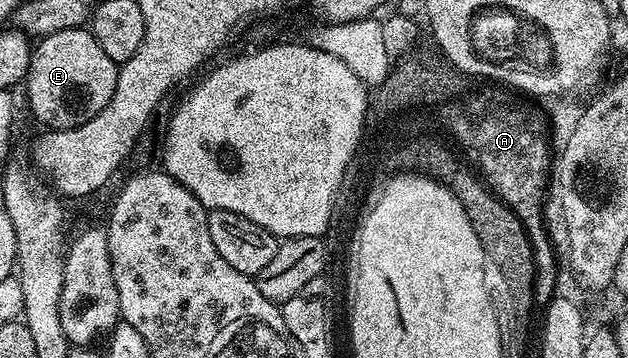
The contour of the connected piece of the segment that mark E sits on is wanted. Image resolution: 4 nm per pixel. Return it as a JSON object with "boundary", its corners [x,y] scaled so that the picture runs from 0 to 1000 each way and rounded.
{"boundary":[[[119,75],[105,81],[99,92],[72,98],[56,123],[48,170],[41,223],[45,299],[61,341],[72,344],[68,349],[72,358],[86,366],[110,366],[124,349],[137,349],[137,338],[143,338],[151,321],[162,316],[162,304],[169,304],[175,271],[182,271],[186,207],[188,179],[175,170],[175,159],[169,159],[169,148],[162,148],[162,126],[156,126],[145,84]]]}

